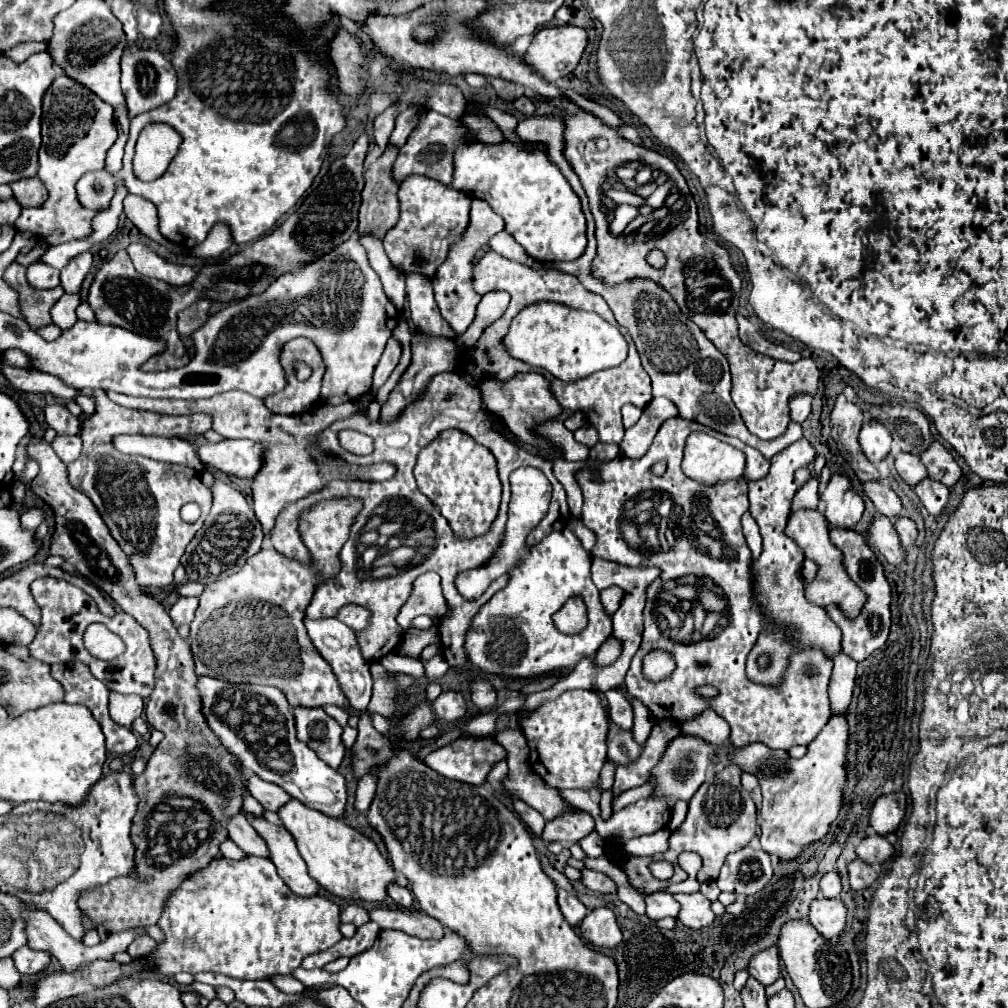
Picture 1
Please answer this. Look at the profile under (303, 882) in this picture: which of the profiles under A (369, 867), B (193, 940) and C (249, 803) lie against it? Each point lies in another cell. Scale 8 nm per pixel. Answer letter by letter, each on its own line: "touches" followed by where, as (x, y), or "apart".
A: touches (301, 856)
B: touches (287, 884)
C: touches (254, 815)

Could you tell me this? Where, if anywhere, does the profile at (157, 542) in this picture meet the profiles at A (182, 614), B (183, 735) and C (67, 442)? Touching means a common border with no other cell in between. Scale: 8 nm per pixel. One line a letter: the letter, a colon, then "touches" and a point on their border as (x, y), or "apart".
A: apart
B: touches (107, 527)
C: touches (80, 451)

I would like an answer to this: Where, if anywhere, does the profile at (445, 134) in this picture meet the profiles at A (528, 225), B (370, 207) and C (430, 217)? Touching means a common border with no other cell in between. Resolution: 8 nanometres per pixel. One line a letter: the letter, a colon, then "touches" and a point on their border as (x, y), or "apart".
A: touches (452, 159)
B: touches (392, 167)
C: touches (425, 177)

